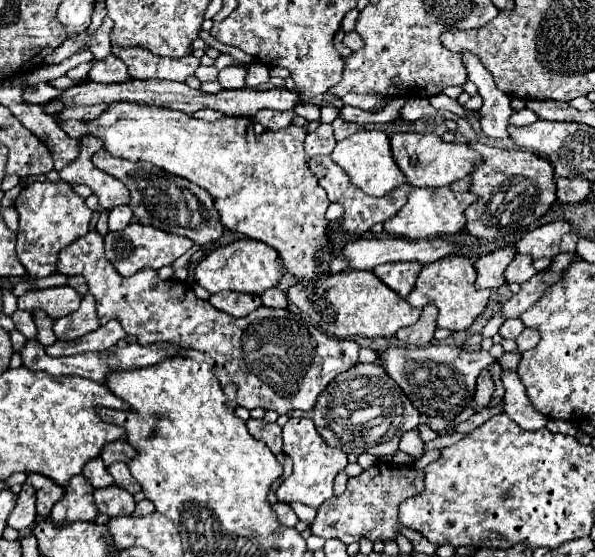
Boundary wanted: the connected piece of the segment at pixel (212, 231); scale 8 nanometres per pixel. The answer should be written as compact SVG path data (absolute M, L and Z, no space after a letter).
M101 149L93 155L93 165L107 175L123 181L131 191L131 211L139 217L141 225L153 225L157 229L191 239L197 245L207 245L223 235L223 225L217 223L217 209L213 209L211 197L197 185L185 181L183 177L169 175L149 163L133 163L113 157L109 151Z

